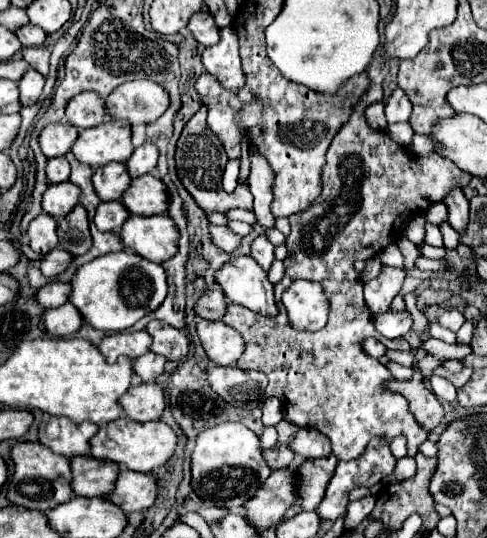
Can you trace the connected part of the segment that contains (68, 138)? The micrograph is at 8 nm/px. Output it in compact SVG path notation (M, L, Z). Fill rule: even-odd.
M57 122L47 126L39 134L39 144L47 158L65 156L71 150L77 136L79 136L79 130L75 126L71 126L69 122Z

